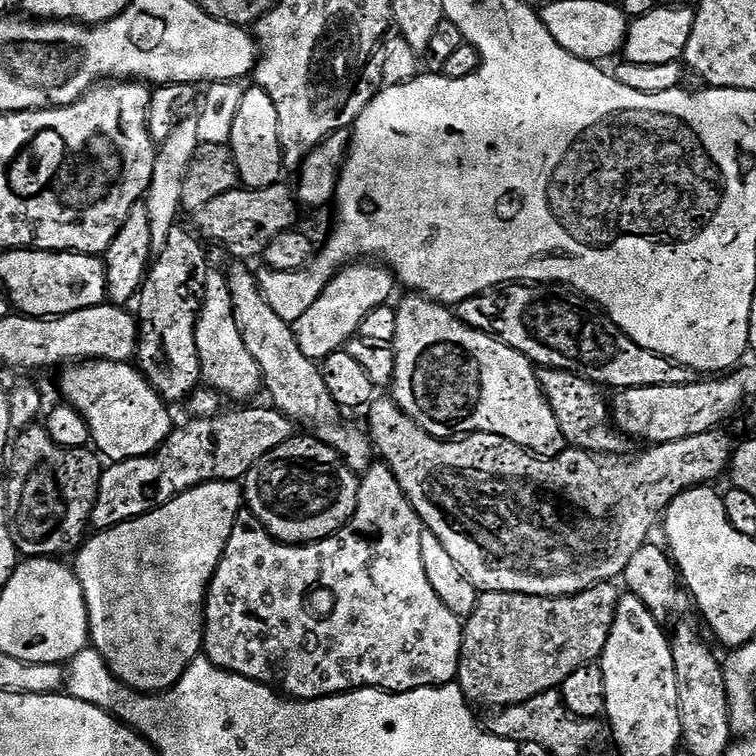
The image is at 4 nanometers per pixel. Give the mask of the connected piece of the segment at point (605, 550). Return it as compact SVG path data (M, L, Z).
M377 398L368 405L366 409L368 424L366 431L372 437L372 447L378 453L379 459L391 468L392 473L398 478L406 498L414 506L414 510L420 515L420 523L427 531L436 535L446 546L450 558L458 562L458 566L470 578L470 582L480 592L517 592L518 594L530 594L531 596L573 596L582 590L586 590L595 584L607 584L623 577L626 566L630 563L630 557L638 549L649 543L652 527L661 523L662 517L672 505L672 499L678 494L682 494L687 488L697 486L708 486L720 475L725 475L726 469L732 463L734 443L724 430L713 430L703 432L690 438L678 438L678 442L666 442L655 446L645 447L645 452L641 456L628 454L600 454L584 452L581 448L569 447L562 454L545 458L534 456L519 448L514 442L502 438L498 434L482 434L473 432L466 436L453 438L450 440L439 440L434 438L418 422L414 422L391 398Z

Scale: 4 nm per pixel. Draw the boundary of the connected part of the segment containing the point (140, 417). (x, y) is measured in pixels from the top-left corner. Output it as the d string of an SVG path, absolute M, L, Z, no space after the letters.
M82 360L73 362L63 369L60 376L60 392L71 408L77 408L92 431L91 443L101 457L109 461L129 460L150 454L166 442L172 432L174 421L168 413L169 405L156 393L144 373L135 363L122 360Z

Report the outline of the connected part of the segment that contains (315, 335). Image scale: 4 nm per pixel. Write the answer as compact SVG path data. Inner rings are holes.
M366 260L340 269L324 287L314 305L296 320L294 331L299 338L302 354L311 360L322 362L330 354L345 347L359 333L363 318L382 304L389 303L397 287L395 273L387 265Z

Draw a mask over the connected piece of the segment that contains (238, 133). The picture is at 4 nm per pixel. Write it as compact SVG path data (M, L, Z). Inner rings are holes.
M255 86L245 91L242 107L238 110L238 118L234 118L230 147L243 187L265 188L281 183L280 172L285 171L284 151L278 138L278 110L274 110L274 102L270 102L270 94Z

